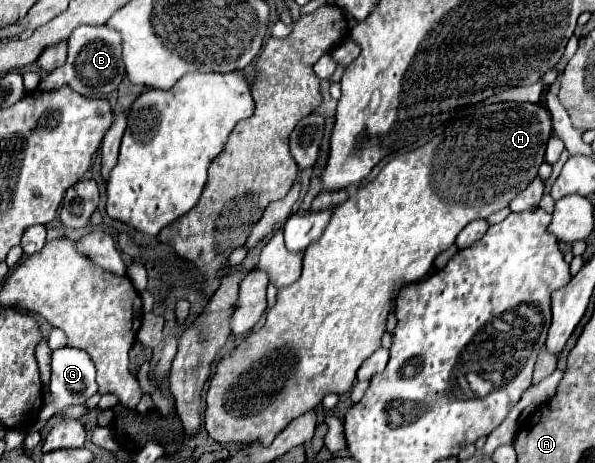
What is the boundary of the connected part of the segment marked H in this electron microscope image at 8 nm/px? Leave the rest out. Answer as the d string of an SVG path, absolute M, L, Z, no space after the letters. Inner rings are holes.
M496 103L496 105L488 105L484 109L480 109L480 123L472 125L466 131L460 131L458 135L438 135L436 139L432 139L430 143L426 143L424 147L410 151L406 155L398 155L394 157L380 173L374 181L370 181L368 185L360 187L354 195L350 195L350 199L346 203L342 203L340 207L334 209L334 215L330 219L330 223L326 225L326 231L320 235L320 239L316 243L312 243L304 255L304 269L302 269L302 277L292 283L290 287L282 287L278 291L278 301L276 305L268 311L268 319L264 323L264 327L256 333L250 333L248 337L242 339L242 343L226 353L216 369L216 375L210 379L210 387L208 387L208 399L206 399L206 413L204 413L204 427L208 431L208 435L218 441L218 443L262 443L264 447L268 447L276 435L280 431L284 431L284 427L288 427L288 423L294 417L304 415L306 411L312 411L328 393L346 393L350 391L354 379L356 379L356 371L362 365L362 361L372 355L372 351L376 351L382 343L382 335L386 331L386 317L390 313L392 301L396 297L396 291L402 289L404 285L410 285L414 281L420 281L422 277L426 277L432 269L434 257L448 249L454 241L456 235L474 219L486 219L490 213L508 207L508 203L520 193L524 191L524 187L528 187L528 183L538 175L538 167L544 161L544 151L546 151L546 141L550 139L552 133L552 121L548 111L542 105L532 105L532 103Z

